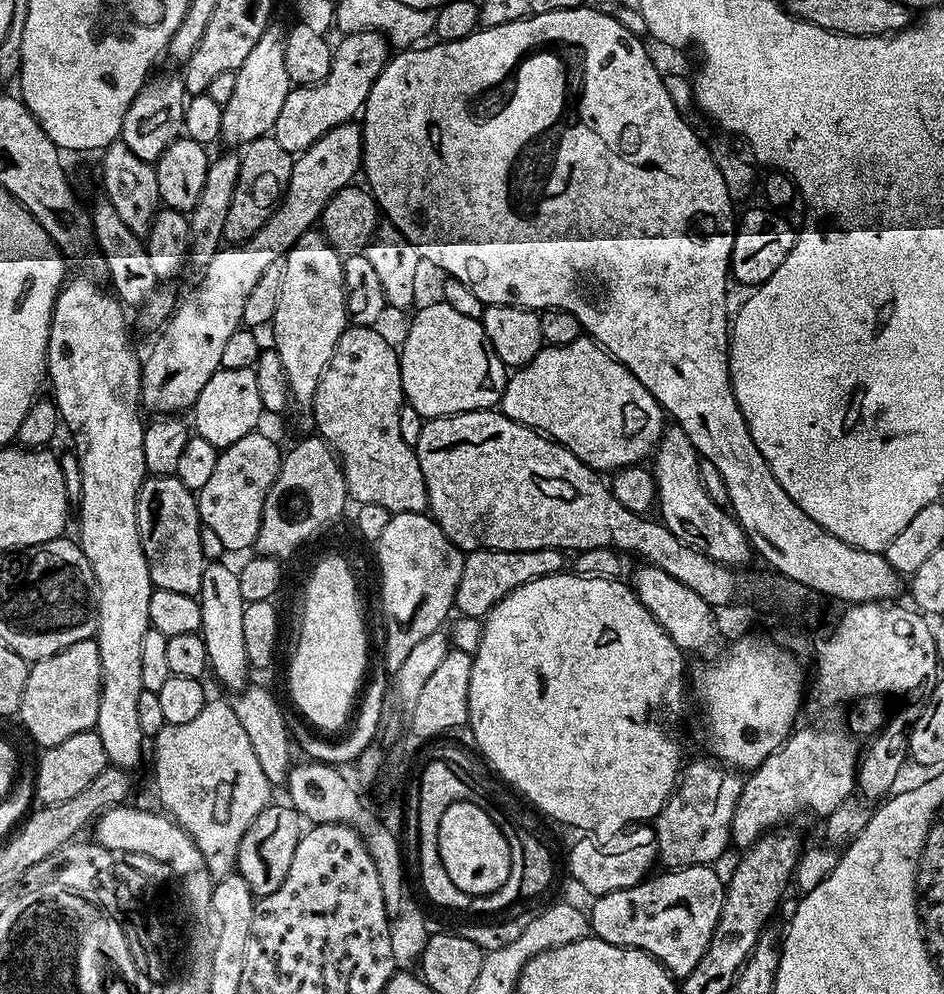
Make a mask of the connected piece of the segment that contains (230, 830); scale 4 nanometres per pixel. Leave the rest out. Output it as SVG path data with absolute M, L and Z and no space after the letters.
M209 699L191 722L165 724L154 744L156 792L164 803L163 811L198 846L213 878L229 876L236 867L242 834L273 799L270 777L258 764L231 703Z

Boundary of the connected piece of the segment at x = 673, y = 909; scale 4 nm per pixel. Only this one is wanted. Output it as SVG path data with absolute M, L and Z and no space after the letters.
M695 864L689 868L673 868L671 870L664 870L661 871L661 876L656 876L657 874L649 875L647 878L641 880L639 884L630 886L626 890L614 890L613 892L607 892L604 896L595 897L595 899L591 901L592 908L590 907L591 935L595 937L595 939L605 940L611 944L616 944L620 948L637 948L646 954L650 954L659 962L659 964L663 964L667 972L674 978L689 976L694 970L694 966L698 966L698 962L702 962L702 954L706 954L706 950L712 941L714 930L718 926L718 918L722 914L722 906L724 905L724 889L726 884L722 879L722 876L720 880L719 874L715 872L716 870L715 867L706 864Z

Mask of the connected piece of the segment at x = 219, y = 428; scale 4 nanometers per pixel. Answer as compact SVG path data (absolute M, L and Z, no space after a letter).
M255 367L243 368L242 370L230 370L229 368L218 369L202 386L202 394L198 394L194 405L196 412L195 435L206 438L217 448L223 450L228 448L238 438L246 438L246 434L257 431L256 424L262 417L264 407L262 398L258 398L258 378L256 377Z

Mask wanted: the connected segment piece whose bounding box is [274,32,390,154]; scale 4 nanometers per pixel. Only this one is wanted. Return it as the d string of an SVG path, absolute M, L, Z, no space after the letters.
M350 32L339 38L341 39L340 45L337 43L332 50L330 74L326 74L326 78L322 82L296 86L286 94L286 102L282 102L282 110L278 114L278 122L274 129L276 141L278 146L282 146L282 150L293 154L302 153L315 140L322 138L322 134L334 130L334 126L342 126L355 121L361 115L366 98L370 94L378 74L382 74L384 65L390 59L390 45L381 32Z

